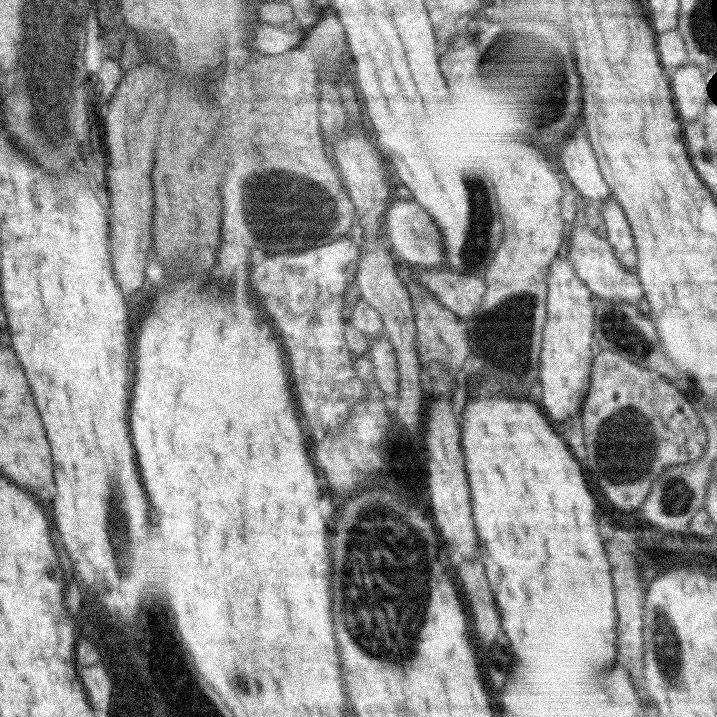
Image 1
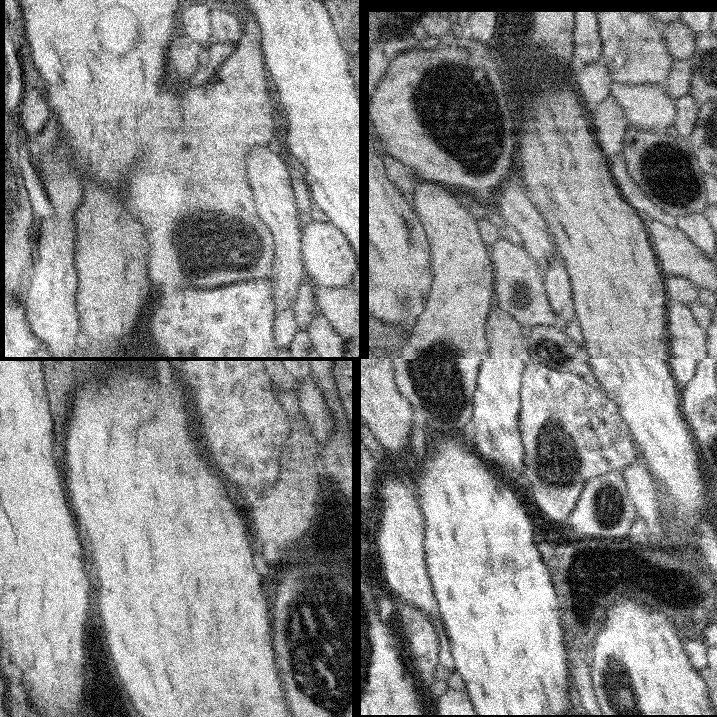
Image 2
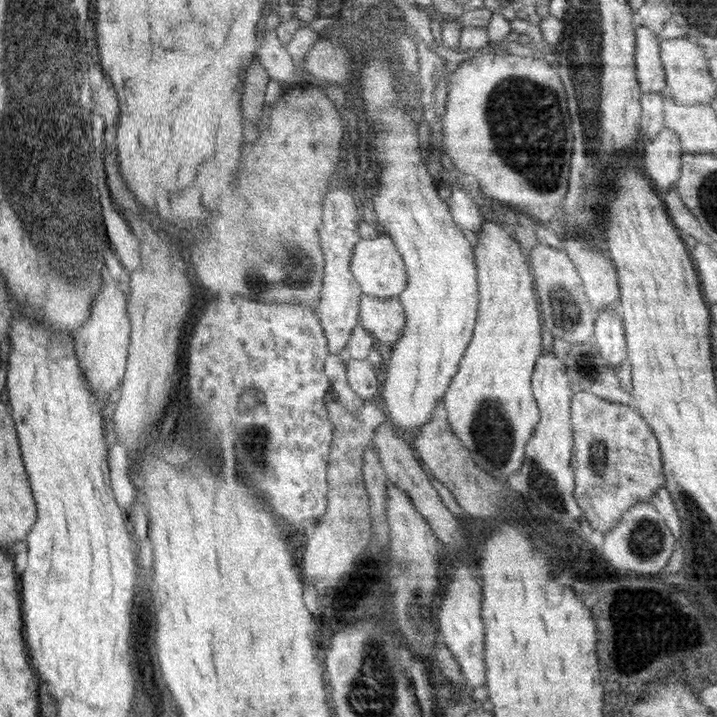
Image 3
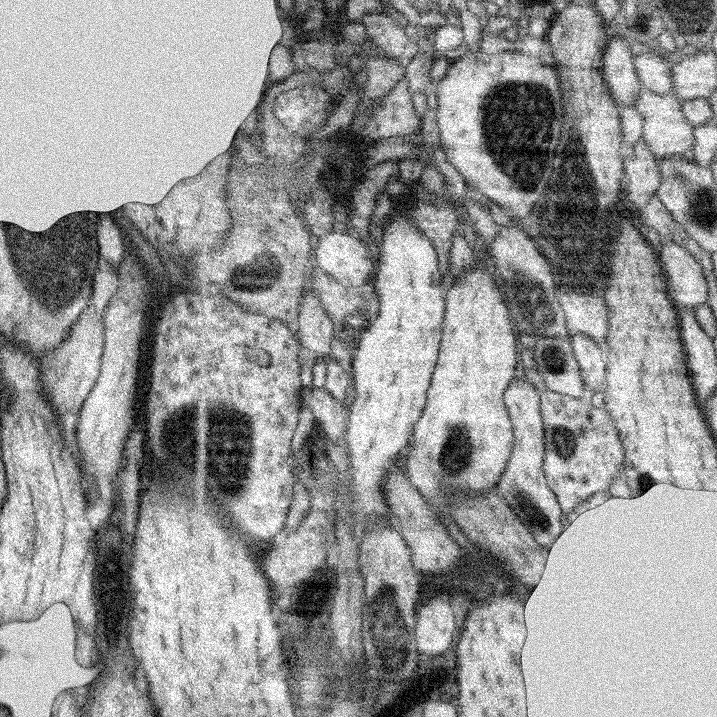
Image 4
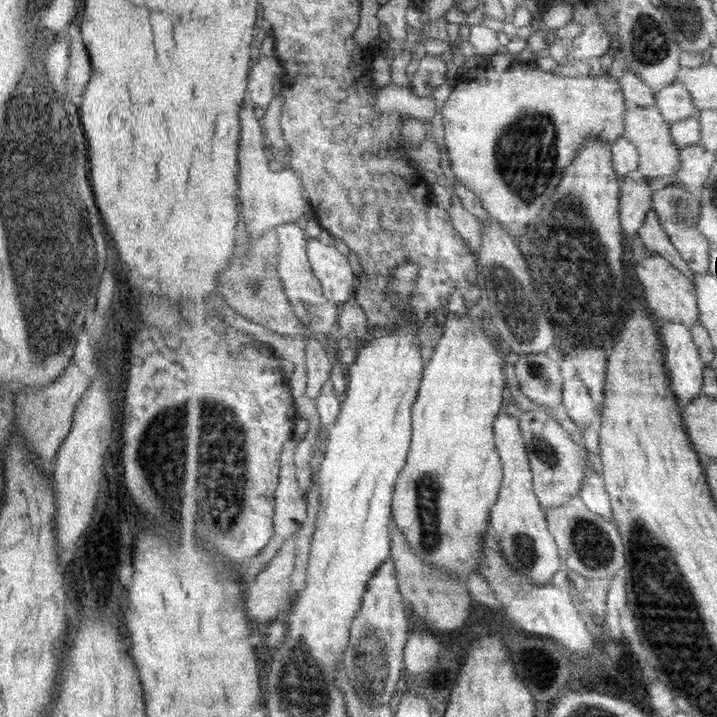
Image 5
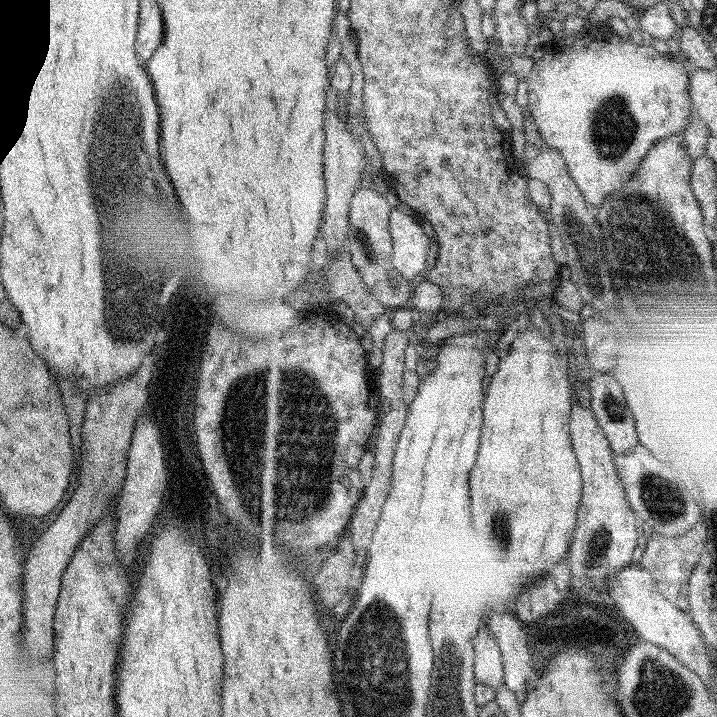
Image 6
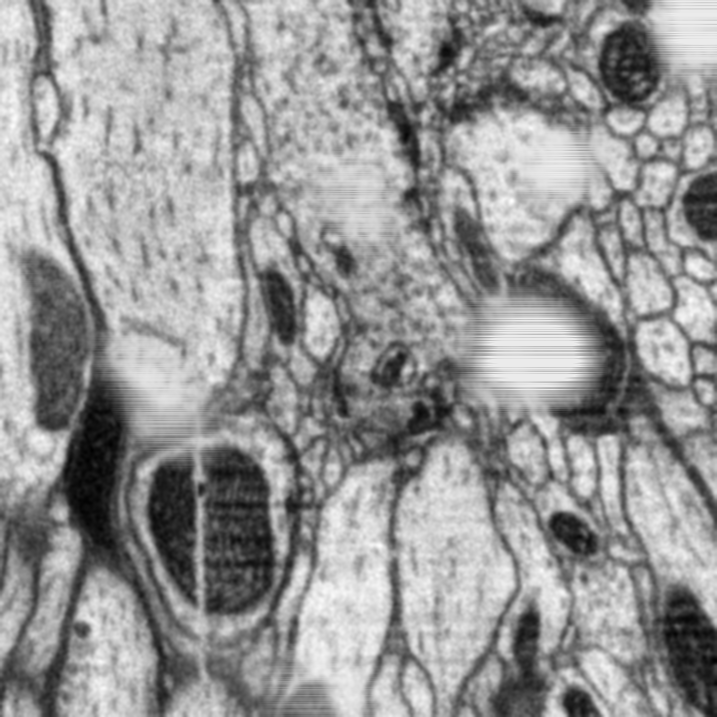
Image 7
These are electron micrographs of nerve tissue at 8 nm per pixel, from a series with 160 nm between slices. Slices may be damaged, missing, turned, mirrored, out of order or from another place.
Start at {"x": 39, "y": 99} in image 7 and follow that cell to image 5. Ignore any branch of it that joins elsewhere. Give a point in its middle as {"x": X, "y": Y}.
{"x": 79, "y": 72}

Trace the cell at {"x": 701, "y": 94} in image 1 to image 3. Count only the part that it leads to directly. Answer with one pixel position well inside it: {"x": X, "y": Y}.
{"x": 664, "y": 156}

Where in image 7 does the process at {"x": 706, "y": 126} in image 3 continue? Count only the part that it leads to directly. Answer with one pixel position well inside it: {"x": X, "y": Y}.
{"x": 619, "y": 157}

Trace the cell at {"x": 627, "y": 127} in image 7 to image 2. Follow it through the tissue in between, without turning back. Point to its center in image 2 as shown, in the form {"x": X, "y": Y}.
{"x": 682, "y": 40}

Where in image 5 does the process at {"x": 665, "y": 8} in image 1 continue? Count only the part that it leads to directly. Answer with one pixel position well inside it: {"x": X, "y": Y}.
{"x": 509, "y": 134}

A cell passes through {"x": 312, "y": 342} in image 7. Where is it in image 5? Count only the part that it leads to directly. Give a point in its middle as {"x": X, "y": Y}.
{"x": 334, "y": 270}

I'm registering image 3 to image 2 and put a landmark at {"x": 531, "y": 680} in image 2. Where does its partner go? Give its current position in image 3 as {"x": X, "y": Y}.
{"x": 563, "y": 712}

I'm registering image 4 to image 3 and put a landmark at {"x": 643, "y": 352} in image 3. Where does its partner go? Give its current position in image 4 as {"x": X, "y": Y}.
{"x": 620, "y": 354}

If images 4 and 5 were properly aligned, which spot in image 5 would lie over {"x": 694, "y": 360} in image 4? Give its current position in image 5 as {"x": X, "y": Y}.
{"x": 686, "y": 383}

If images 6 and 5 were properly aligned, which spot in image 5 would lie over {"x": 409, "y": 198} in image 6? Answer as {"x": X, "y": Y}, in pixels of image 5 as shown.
{"x": 330, "y": 230}

